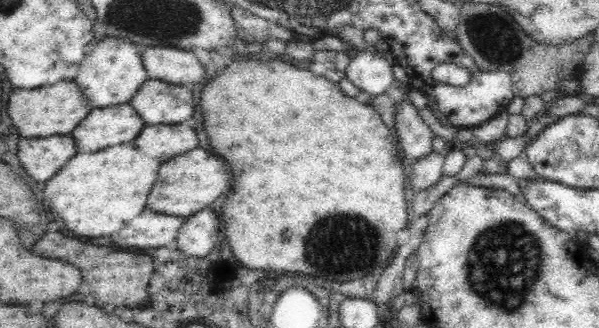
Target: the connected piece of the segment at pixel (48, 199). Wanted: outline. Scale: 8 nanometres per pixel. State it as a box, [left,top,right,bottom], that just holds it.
[44,141,160,237]

